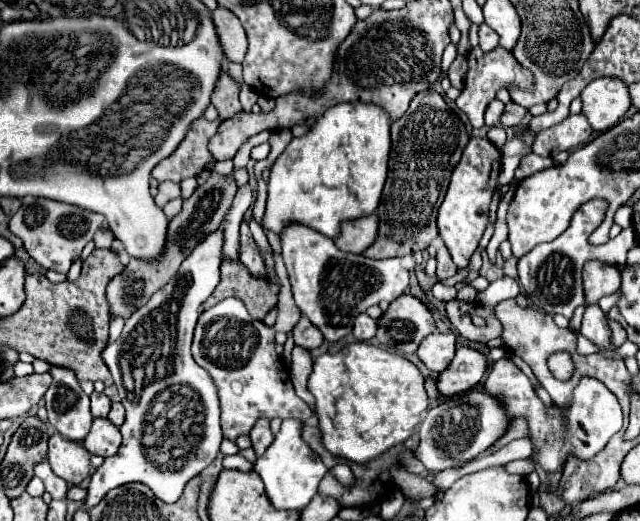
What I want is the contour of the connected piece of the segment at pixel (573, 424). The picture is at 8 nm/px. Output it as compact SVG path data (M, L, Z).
M503 357L495 361L483 389L503 403L509 421L517 417L527 421L527 437L533 443L533 455L529 459L547 473L557 473L559 469L563 469L569 457L583 461L593 459L623 425L621 405L617 397L603 385L603 381L595 377L579 379L577 387L571 393L571 403L567 409L561 409L557 405L547 407L537 397L529 377L509 357Z

